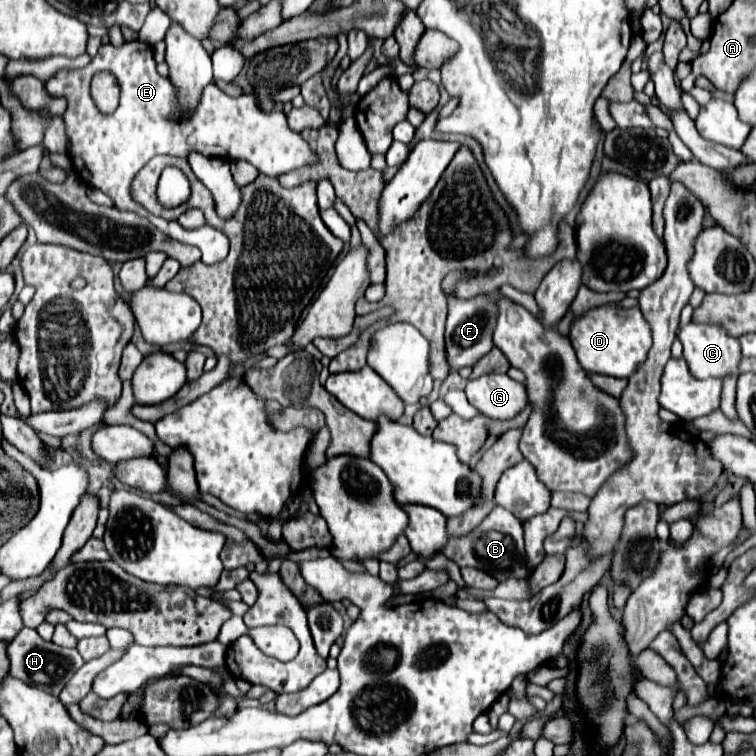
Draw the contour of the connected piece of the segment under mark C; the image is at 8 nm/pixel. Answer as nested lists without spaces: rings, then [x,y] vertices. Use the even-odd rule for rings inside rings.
[[[688,322],[686,326],[680,326],[678,340],[684,346],[684,360],[688,362],[692,376],[696,376],[696,378],[710,378],[710,376],[724,378],[726,374],[734,374],[738,370],[738,362],[742,358],[738,338],[726,334],[720,326]]]

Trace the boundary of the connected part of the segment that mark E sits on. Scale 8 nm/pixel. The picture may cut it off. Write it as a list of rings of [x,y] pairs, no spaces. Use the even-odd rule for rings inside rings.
[[[140,40],[134,42],[126,42],[120,48],[106,44],[98,50],[96,58],[80,70],[58,70],[48,82],[46,82],[46,90],[54,96],[64,96],[68,98],[68,110],[64,112],[64,122],[66,122],[66,134],[68,134],[68,150],[70,150],[70,158],[74,162],[74,168],[78,170],[80,178],[84,180],[86,186],[92,188],[100,188],[104,194],[108,194],[114,200],[114,206],[118,206],[120,210],[130,210],[136,212],[142,218],[148,218],[156,228],[160,228],[166,236],[182,242],[182,244],[190,244],[200,248],[202,252],[202,260],[204,262],[220,262],[226,258],[228,254],[228,238],[224,234],[220,234],[218,228],[212,226],[202,226],[202,230],[186,230],[182,228],[178,222],[168,222],[164,218],[152,216],[150,212],[146,212],[140,204],[136,204],[130,196],[130,182],[132,178],[138,174],[138,170],[156,154],[172,154],[172,156],[188,156],[190,150],[198,150],[206,156],[218,156],[218,158],[226,158],[226,160],[248,160],[252,162],[260,172],[268,174],[268,176],[278,176],[282,172],[290,172],[302,164],[310,164],[314,162],[314,154],[308,148],[308,144],[300,138],[298,132],[292,132],[290,126],[286,124],[286,116],[280,110],[270,110],[264,112],[254,94],[242,94],[238,98],[228,96],[226,92],[222,92],[214,82],[206,86],[206,90],[202,90],[202,98],[198,102],[198,106],[194,106],[192,110],[186,110],[184,116],[174,116],[172,120],[172,112],[176,110],[178,104],[178,90],[172,86],[172,82],[168,78],[162,78],[156,72],[156,62],[152,56],[152,48]],[[106,70],[110,74],[114,74],[118,78],[120,84],[120,104],[116,108],[116,112],[112,114],[102,114],[98,110],[98,106],[94,104],[92,96],[90,96],[90,80],[94,76],[94,72]]]

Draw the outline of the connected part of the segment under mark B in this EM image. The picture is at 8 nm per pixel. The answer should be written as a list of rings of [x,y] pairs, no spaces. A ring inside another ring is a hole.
[[[494,506],[488,518],[484,518],[484,522],[466,538],[448,538],[448,544],[442,552],[458,566],[472,566],[484,570],[498,582],[504,582],[508,578],[526,578],[530,574],[530,570],[526,568],[522,522],[502,506]]]

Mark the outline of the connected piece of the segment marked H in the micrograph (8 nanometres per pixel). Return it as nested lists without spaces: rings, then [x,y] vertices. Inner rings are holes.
[[[22,628],[18,632],[18,636],[14,640],[10,640],[8,644],[8,658],[10,658],[10,674],[30,686],[38,686],[42,690],[46,690],[52,696],[58,696],[60,690],[64,688],[64,684],[70,680],[70,676],[74,674],[74,670],[80,666],[76,660],[76,652],[64,648],[58,648],[52,642],[46,642],[38,636],[36,630],[32,628]]]

